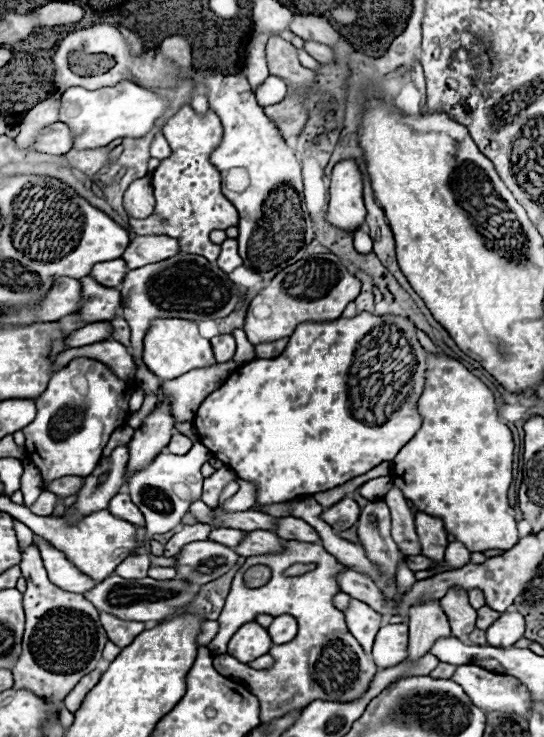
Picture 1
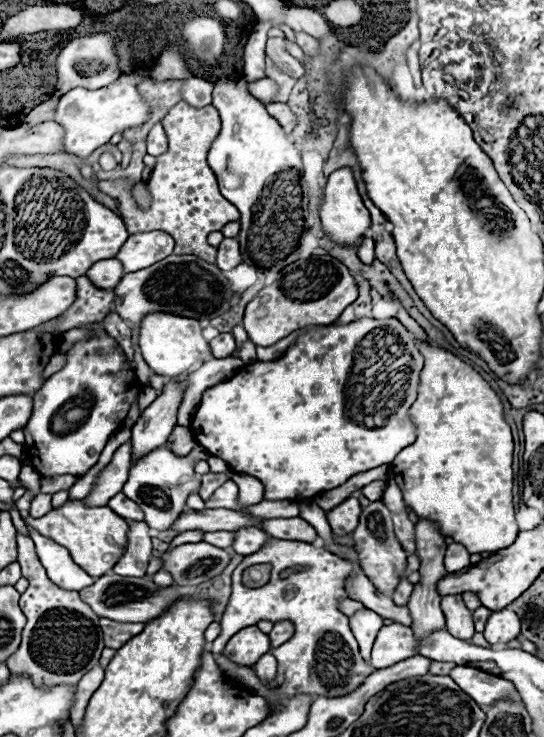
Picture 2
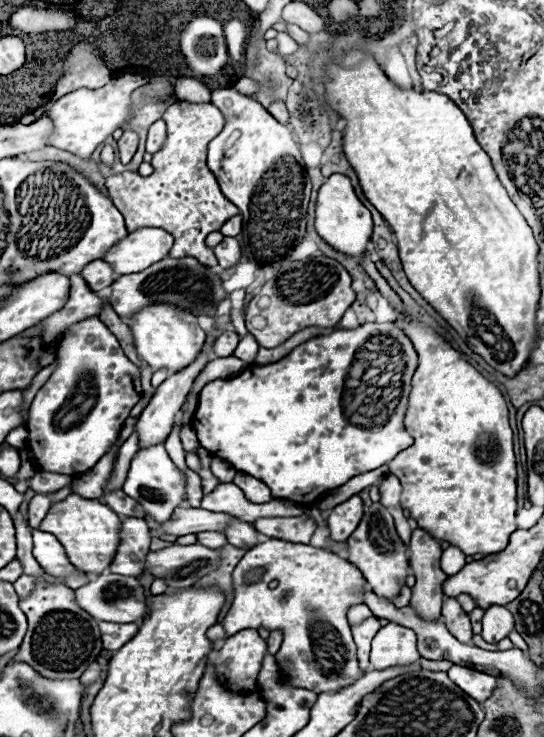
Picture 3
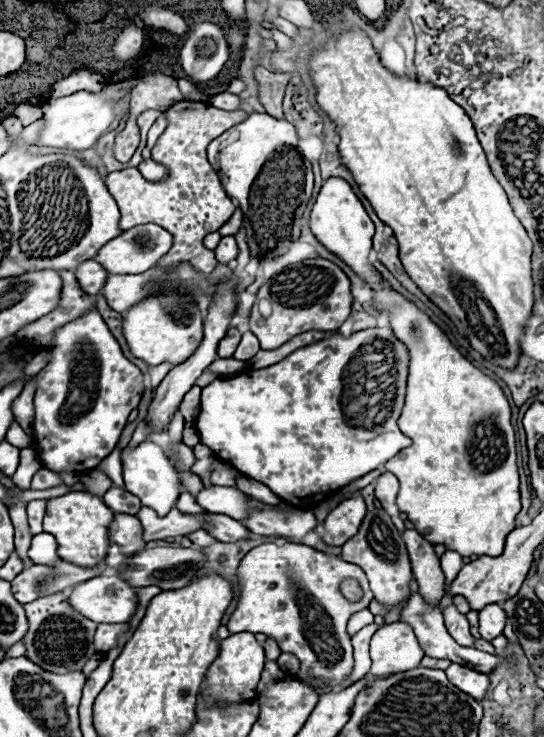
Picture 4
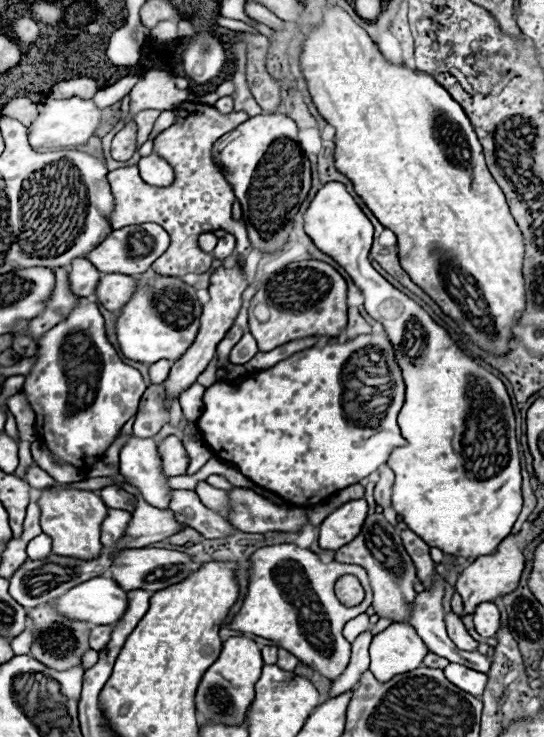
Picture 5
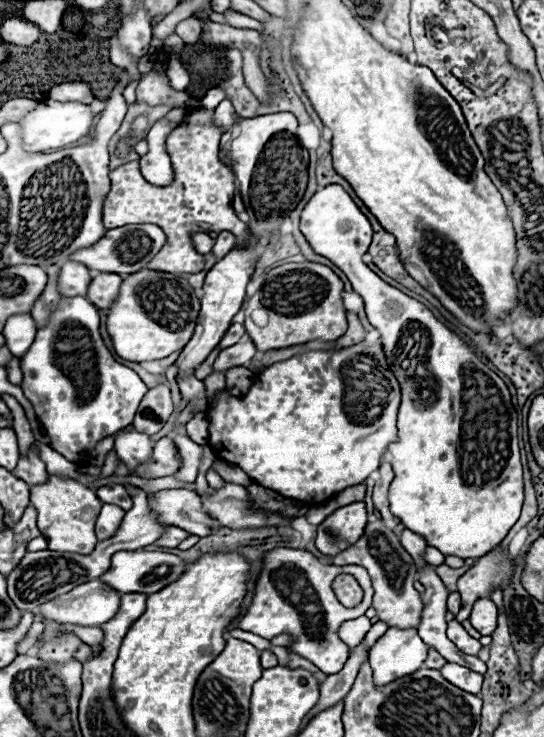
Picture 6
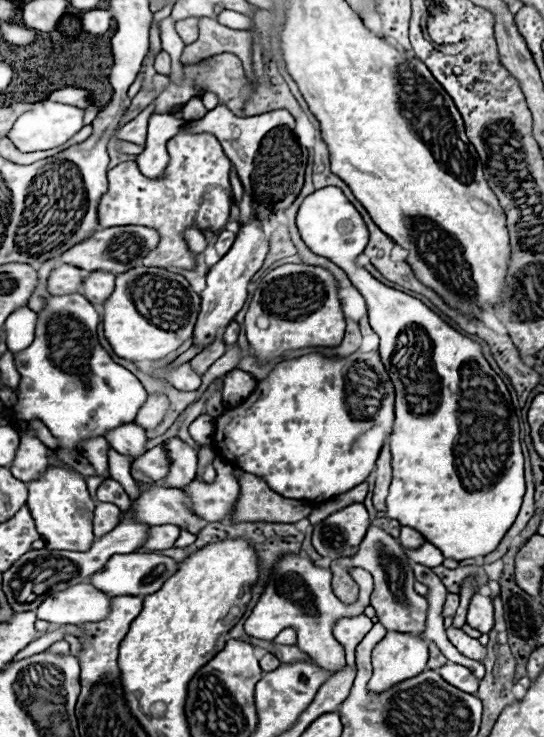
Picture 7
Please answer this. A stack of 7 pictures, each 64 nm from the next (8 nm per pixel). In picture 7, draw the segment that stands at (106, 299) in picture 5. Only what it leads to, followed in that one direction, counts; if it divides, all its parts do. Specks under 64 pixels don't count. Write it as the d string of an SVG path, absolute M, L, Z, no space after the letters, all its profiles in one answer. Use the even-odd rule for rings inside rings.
M96 270L92 274L88 274L82 282L80 292L92 302L92 304L102 304L114 290L114 274L104 272L104 270Z

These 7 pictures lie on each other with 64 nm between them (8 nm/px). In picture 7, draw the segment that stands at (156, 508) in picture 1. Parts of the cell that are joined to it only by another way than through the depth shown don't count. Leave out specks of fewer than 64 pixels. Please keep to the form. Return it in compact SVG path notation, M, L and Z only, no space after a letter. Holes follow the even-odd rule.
M128 422L106 432L106 440L116 452L134 456L136 460L138 456L144 454L144 444L148 438L146 438L144 428L140 428L136 422Z

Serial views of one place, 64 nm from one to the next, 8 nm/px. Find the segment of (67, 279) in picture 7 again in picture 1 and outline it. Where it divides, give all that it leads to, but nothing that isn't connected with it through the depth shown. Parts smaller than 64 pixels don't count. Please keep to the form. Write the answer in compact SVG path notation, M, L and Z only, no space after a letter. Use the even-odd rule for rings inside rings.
M116 258L116 260L108 260L108 262L100 262L92 268L90 276L96 278L96 282L108 286L108 288L116 288L122 280L124 274L128 272L128 268L124 266L124 260Z

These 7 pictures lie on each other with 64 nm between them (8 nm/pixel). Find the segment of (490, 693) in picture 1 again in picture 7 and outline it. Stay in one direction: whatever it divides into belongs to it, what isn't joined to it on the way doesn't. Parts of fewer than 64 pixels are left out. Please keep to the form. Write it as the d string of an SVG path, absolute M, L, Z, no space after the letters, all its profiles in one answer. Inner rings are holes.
M448 662L448 664L444 664L442 668L438 668L436 672L438 672L448 684L460 688L462 692L476 694L476 690L478 690L478 680L474 678L474 674L470 674L470 670L464 668L464 666L460 666L460 664Z

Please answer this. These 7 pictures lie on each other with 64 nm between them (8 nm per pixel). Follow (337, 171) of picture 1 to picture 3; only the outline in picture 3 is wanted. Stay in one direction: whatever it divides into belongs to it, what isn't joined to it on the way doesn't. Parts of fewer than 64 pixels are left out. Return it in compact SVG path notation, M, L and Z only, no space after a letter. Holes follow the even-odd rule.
M332 174L322 184L322 188L318 190L318 200L316 200L316 220L314 220L314 224L316 224L316 232L320 234L320 238L326 244L330 244L334 250L362 262L362 256L368 250L366 246L370 242L374 224L372 224L372 216L370 216L368 208L358 200L348 176Z

